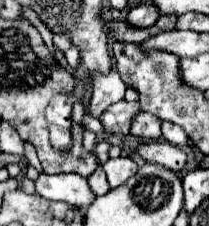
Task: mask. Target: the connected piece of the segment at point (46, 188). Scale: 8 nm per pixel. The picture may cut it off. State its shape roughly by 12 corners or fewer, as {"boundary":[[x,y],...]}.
{"boundary":[[40,174],[36,192],[78,208],[96,198],[80,174]]}

